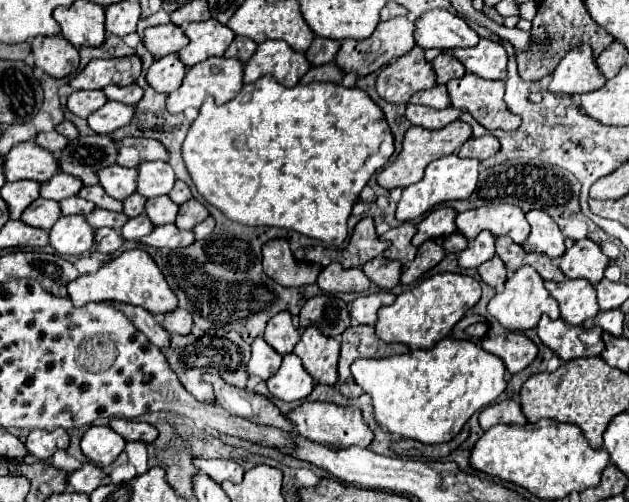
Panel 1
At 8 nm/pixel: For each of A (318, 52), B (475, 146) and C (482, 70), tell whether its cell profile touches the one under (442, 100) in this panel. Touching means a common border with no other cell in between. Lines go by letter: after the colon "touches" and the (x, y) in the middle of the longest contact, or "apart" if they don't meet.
A: apart
B: apart
C: apart

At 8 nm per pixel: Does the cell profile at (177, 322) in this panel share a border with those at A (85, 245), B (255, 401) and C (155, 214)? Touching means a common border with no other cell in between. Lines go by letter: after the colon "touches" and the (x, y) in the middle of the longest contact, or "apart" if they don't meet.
A: apart
B: apart
C: apart

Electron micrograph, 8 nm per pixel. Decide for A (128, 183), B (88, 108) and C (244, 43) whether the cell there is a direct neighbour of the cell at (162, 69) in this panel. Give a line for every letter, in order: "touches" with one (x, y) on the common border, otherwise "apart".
A: apart
B: apart
C: apart

